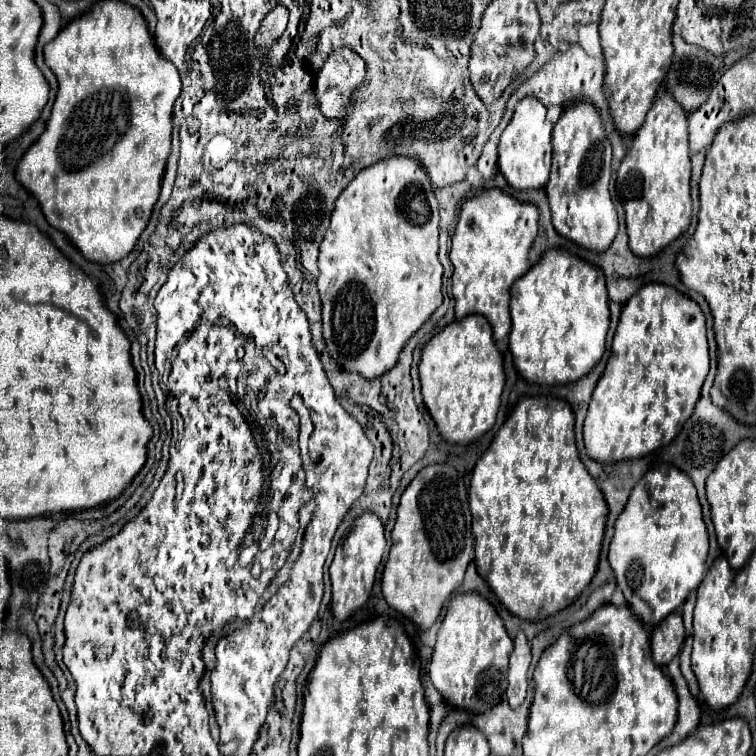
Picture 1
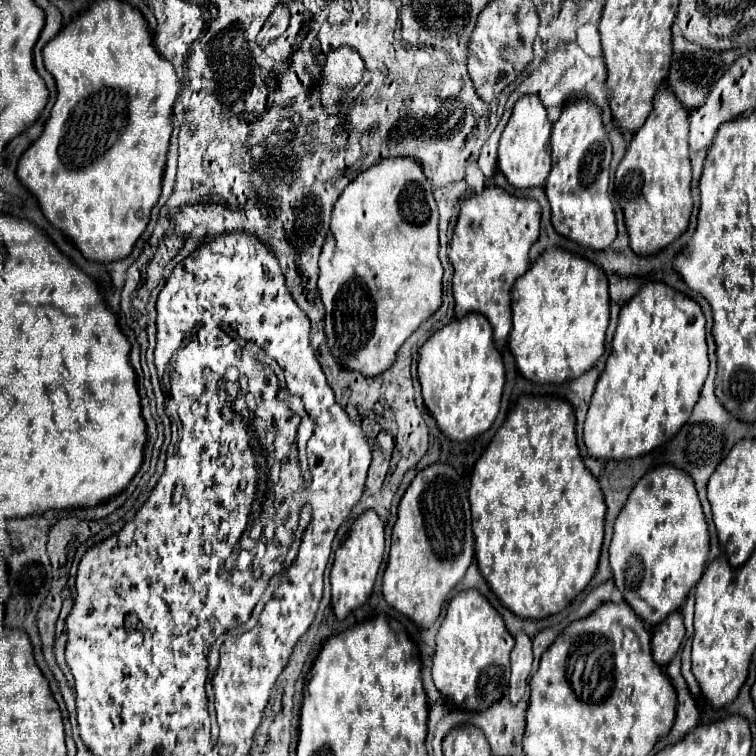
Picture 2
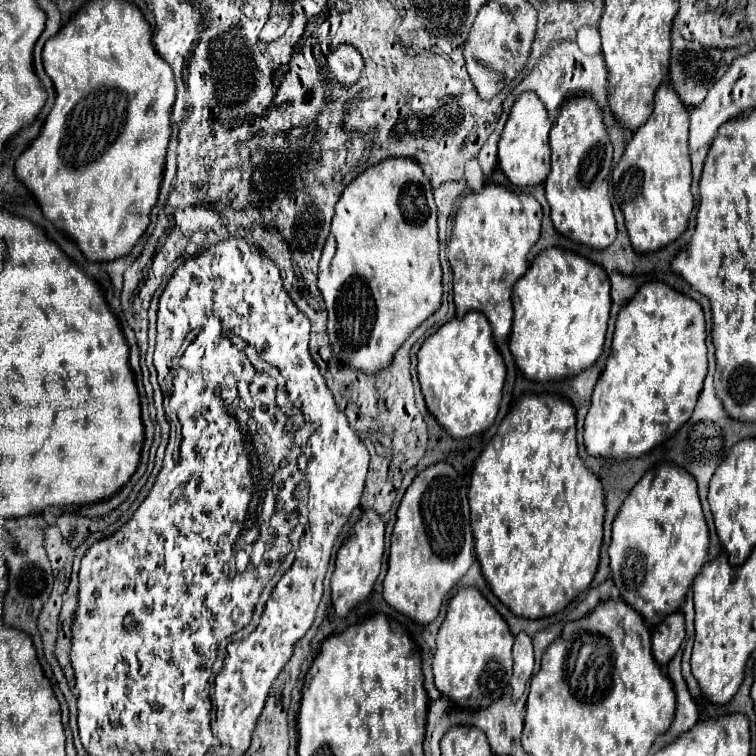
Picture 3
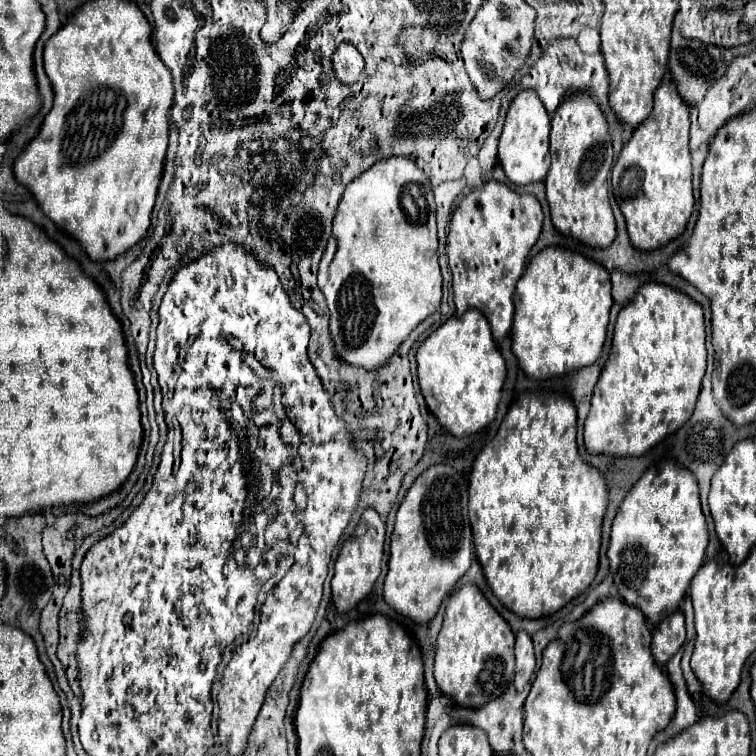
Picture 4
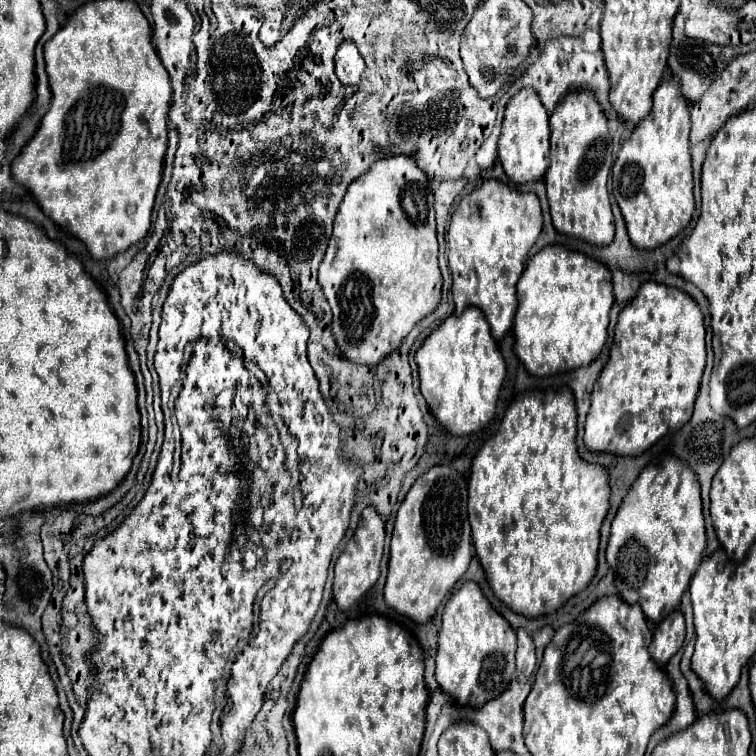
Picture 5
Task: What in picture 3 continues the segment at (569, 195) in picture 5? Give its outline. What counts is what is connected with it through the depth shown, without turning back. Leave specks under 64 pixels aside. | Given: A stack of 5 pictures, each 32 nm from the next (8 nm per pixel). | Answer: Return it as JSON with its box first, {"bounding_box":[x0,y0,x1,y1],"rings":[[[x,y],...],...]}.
{"bounding_box":[544,96,616,248],"rings":[[[590,96],[566,100],[550,130],[551,170],[544,182],[554,228],[586,246],[608,248],[616,238],[616,220],[608,198],[612,144],[600,108]]]}

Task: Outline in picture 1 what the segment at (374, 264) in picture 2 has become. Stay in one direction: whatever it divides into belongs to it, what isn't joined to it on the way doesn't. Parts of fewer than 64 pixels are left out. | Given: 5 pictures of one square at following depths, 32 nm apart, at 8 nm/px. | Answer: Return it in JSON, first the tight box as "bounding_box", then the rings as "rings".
{"bounding_box":[318,156,442,378],"rings":[[[406,156],[380,160],[364,168],[338,196],[330,228],[318,256],[318,292],[322,298],[322,328],[330,356],[350,372],[376,378],[388,372],[406,340],[442,304],[442,264],[438,260],[438,202],[422,166]]]}

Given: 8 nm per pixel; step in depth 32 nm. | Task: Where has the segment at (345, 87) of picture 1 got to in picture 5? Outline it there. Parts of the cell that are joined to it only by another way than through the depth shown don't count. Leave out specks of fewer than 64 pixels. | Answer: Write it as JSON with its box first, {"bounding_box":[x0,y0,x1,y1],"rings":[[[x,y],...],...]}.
{"bounding_box":[334,40,364,86],"rings":[[[344,40],[334,56],[336,76],[344,86],[356,86],[364,72],[364,60],[352,40]]]}

